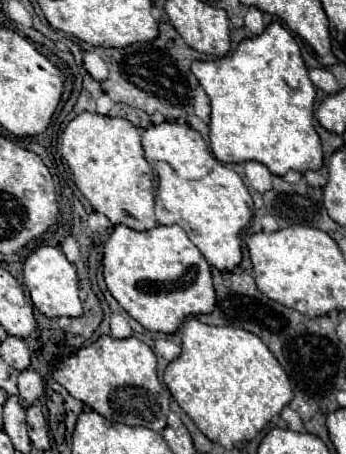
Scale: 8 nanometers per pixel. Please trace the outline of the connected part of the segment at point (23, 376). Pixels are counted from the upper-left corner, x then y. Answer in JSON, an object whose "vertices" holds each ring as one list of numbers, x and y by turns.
{"vertices":[[26,369,18,375,18,389,20,389,20,405,24,409,28,409,42,393,44,393,44,387,42,387,42,379,36,371,32,369]]}

